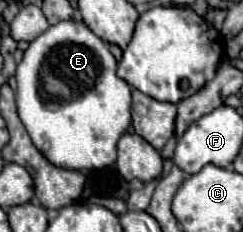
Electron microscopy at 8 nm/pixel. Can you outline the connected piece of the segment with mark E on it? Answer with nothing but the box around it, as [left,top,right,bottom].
[17,21,131,169]

